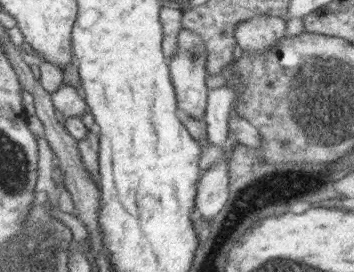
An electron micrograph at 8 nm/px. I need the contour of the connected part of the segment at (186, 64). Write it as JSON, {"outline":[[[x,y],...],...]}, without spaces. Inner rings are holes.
{"outline":[[[189,28],[179,30],[178,50],[169,61],[170,79],[172,80],[177,106],[191,118],[202,120],[207,106],[207,93],[209,88],[206,85],[207,78],[207,52],[200,36],[191,32]]]}

